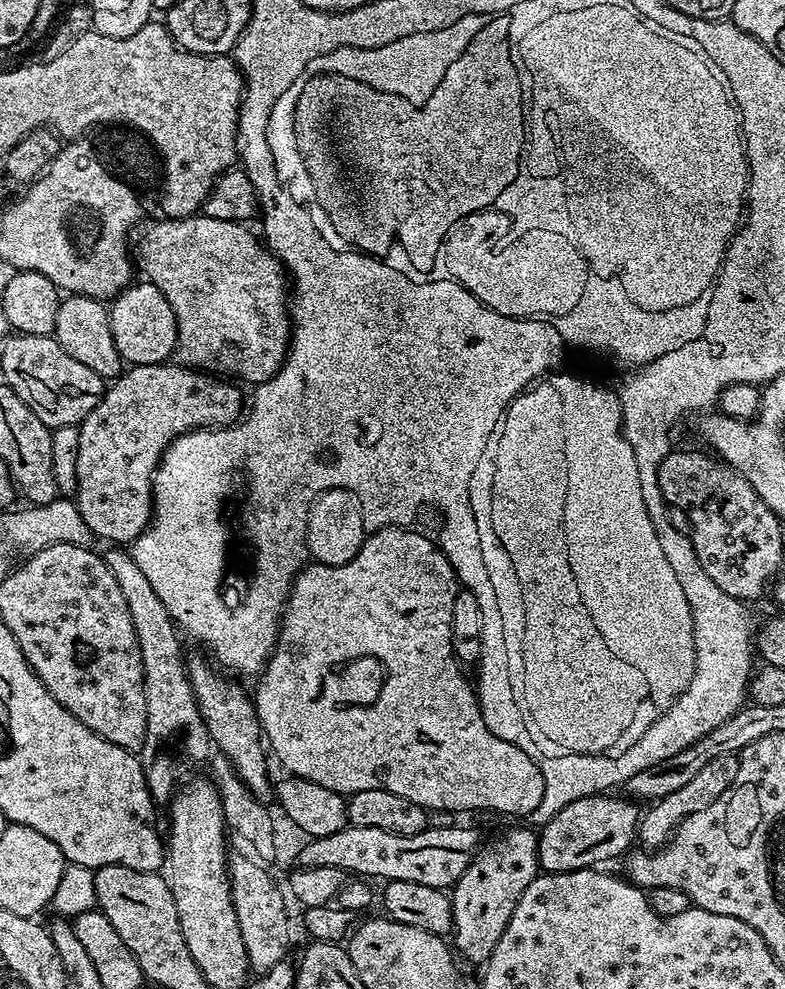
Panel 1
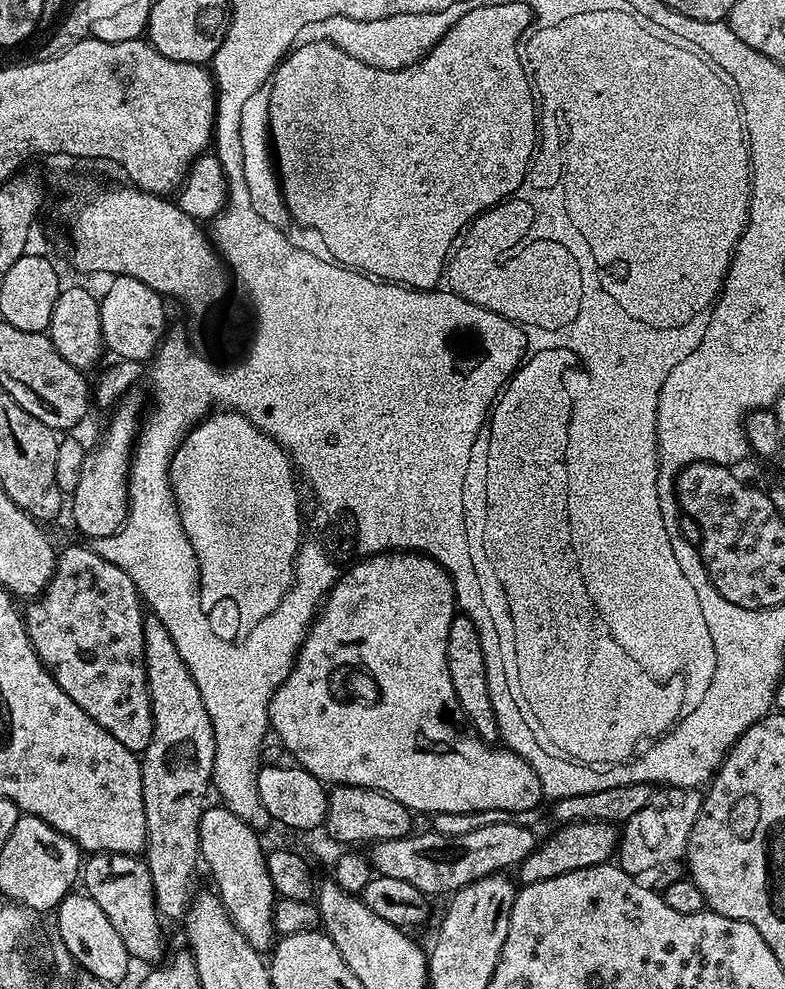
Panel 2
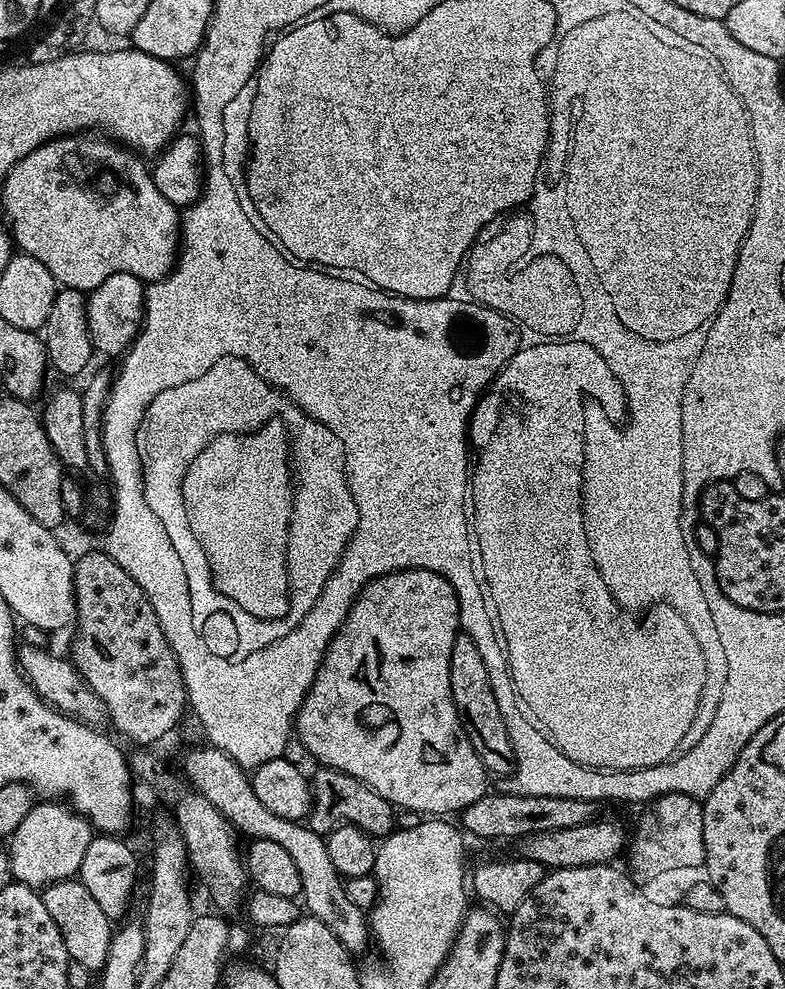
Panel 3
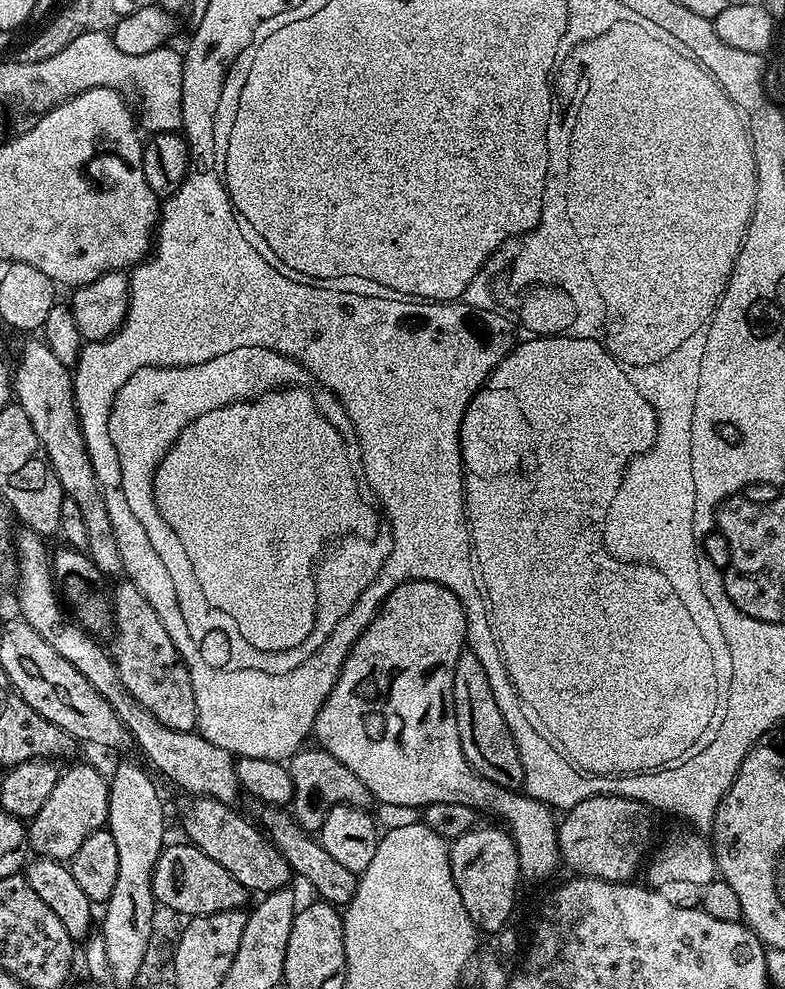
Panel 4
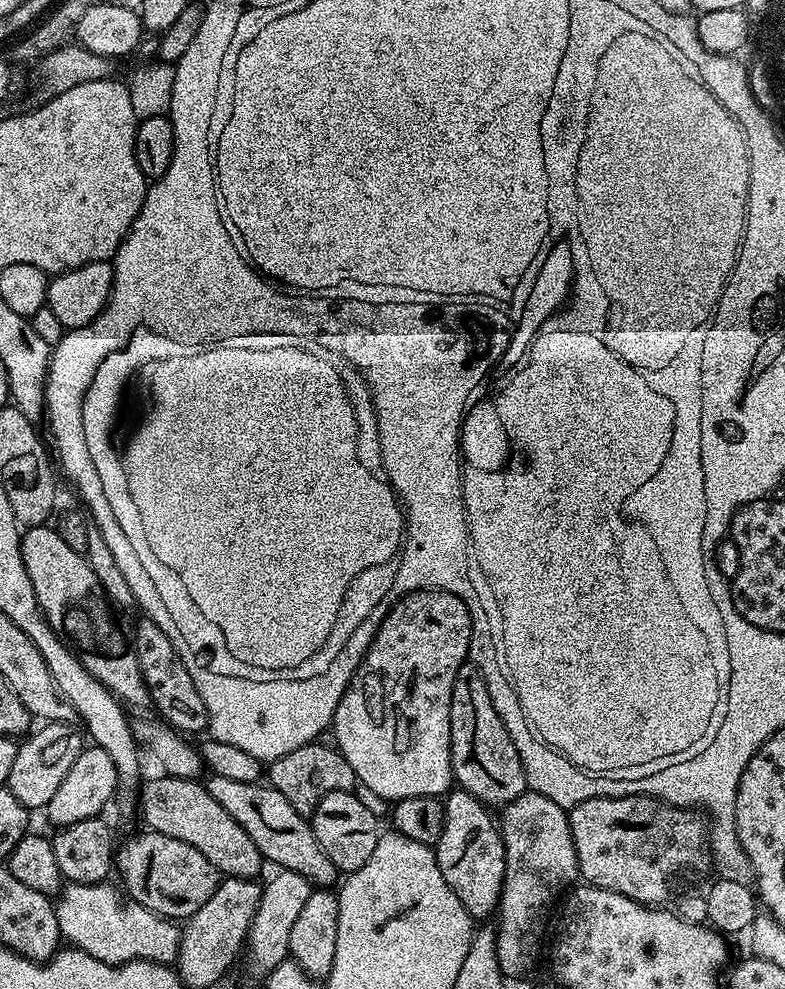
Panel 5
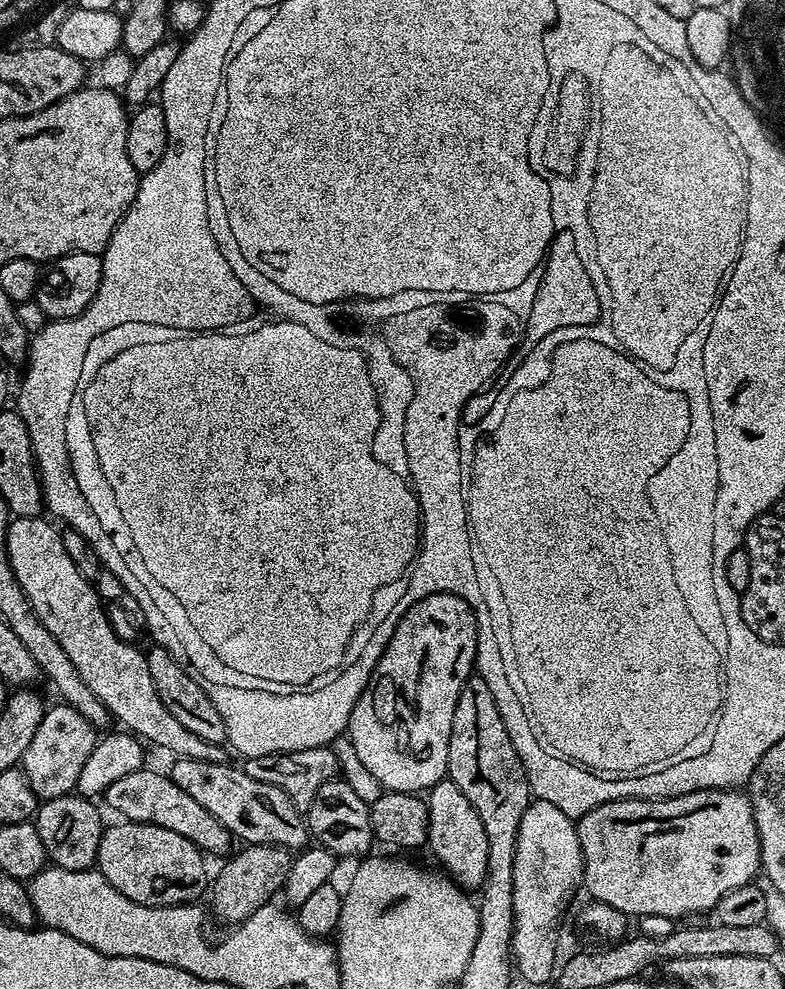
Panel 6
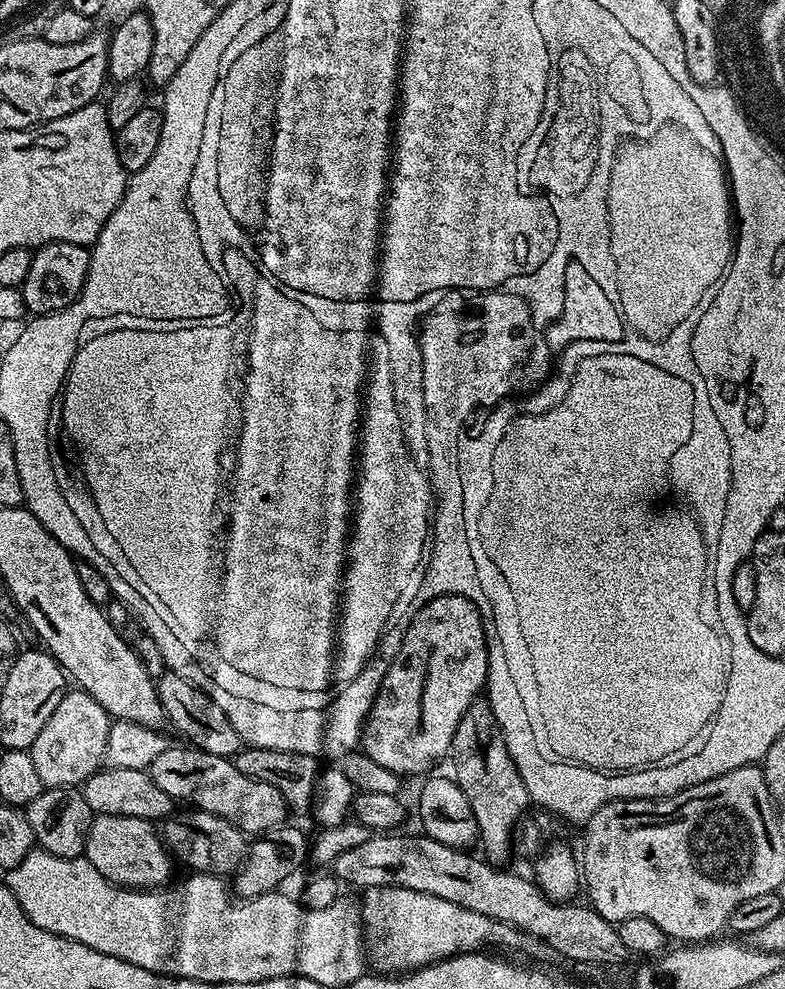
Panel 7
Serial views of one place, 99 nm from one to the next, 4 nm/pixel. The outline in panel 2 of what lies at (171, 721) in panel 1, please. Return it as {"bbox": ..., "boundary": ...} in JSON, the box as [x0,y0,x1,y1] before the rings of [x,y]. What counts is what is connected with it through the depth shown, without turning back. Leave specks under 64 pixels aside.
{"bbox":[140,614,216,922],"boundary":[[[153,614],[144,617],[144,665],[152,703],[152,733],[140,760],[142,802],[146,806],[148,835],[146,859],[150,870],[150,882],[154,886],[156,911],[165,921],[180,922],[191,908],[194,893],[197,891],[196,864],[198,868],[200,860],[198,826],[200,816],[206,807],[204,799],[207,798],[208,792],[210,796],[210,789],[213,787],[212,771],[216,749],[214,726],[210,722],[210,714],[206,714],[206,702],[202,702],[198,682],[194,682],[190,670],[186,670],[186,662],[182,662],[182,654],[178,654],[178,646],[174,644],[174,638],[170,638],[170,630],[166,630],[166,626],[162,626],[159,618]]]}

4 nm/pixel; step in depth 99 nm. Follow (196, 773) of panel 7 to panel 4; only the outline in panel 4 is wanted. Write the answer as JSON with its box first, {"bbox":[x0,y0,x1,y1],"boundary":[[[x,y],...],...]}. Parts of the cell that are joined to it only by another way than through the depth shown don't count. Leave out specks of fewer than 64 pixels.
{"bbox":[259,806,357,906],"boundary":[[[280,806],[261,807],[259,827],[265,836],[272,841],[275,848],[283,854],[286,862],[290,865],[293,873],[300,876],[316,891],[319,899],[325,900],[327,904],[346,906],[354,898],[356,893],[357,873],[346,870],[341,866],[320,844],[319,839],[313,838],[309,833],[303,832],[291,815]]]}

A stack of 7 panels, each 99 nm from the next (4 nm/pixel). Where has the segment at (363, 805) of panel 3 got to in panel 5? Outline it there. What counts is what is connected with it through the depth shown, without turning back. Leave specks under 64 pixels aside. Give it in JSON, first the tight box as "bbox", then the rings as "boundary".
{"bbox":[266,742,358,817],"boundary":[[[313,742],[306,746],[298,746],[298,750],[290,750],[290,754],[271,761],[266,768],[266,780],[271,788],[282,794],[282,798],[286,798],[286,802],[290,802],[290,806],[294,806],[294,810],[298,810],[298,814],[307,817],[311,817],[312,811],[316,809],[322,798],[326,798],[326,794],[350,792],[358,784],[354,770],[350,770],[350,762],[346,762],[346,758],[339,748],[335,746],[327,748],[324,742]]]}

